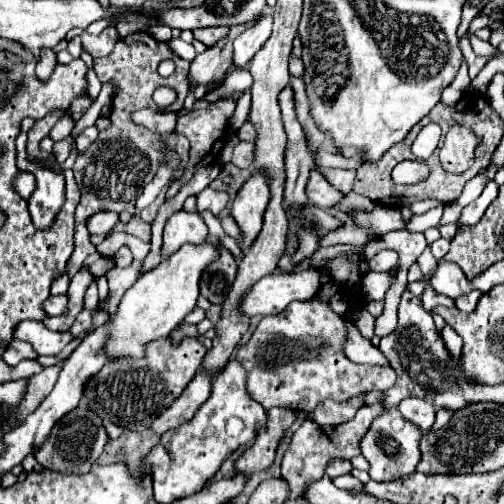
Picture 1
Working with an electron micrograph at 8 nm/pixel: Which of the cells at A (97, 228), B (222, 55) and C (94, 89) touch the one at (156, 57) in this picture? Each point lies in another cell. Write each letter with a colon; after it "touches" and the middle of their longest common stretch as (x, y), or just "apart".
A: touches (96, 213)
B: touches (187, 73)
C: touches (97, 76)

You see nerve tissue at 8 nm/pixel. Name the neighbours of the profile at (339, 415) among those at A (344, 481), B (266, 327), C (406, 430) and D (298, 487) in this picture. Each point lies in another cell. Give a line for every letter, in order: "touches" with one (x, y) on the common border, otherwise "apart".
A: apart
B: touches (336, 401)
C: apart
D: touches (352, 417)

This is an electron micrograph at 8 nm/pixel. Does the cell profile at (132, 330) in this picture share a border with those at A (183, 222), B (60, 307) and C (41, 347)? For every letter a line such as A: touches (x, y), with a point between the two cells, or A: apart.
A: touches (183, 244)
B: apart
C: apart

